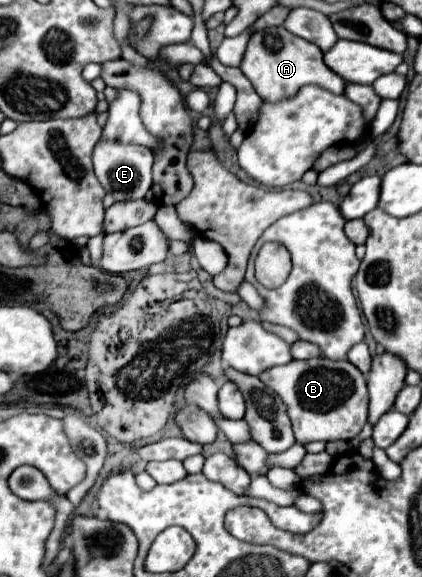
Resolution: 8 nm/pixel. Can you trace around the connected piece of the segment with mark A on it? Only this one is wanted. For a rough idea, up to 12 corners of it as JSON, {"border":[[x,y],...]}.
{"border":[[284,26],[252,34],[240,68],[262,100],[306,84],[342,94],[316,44]]}

